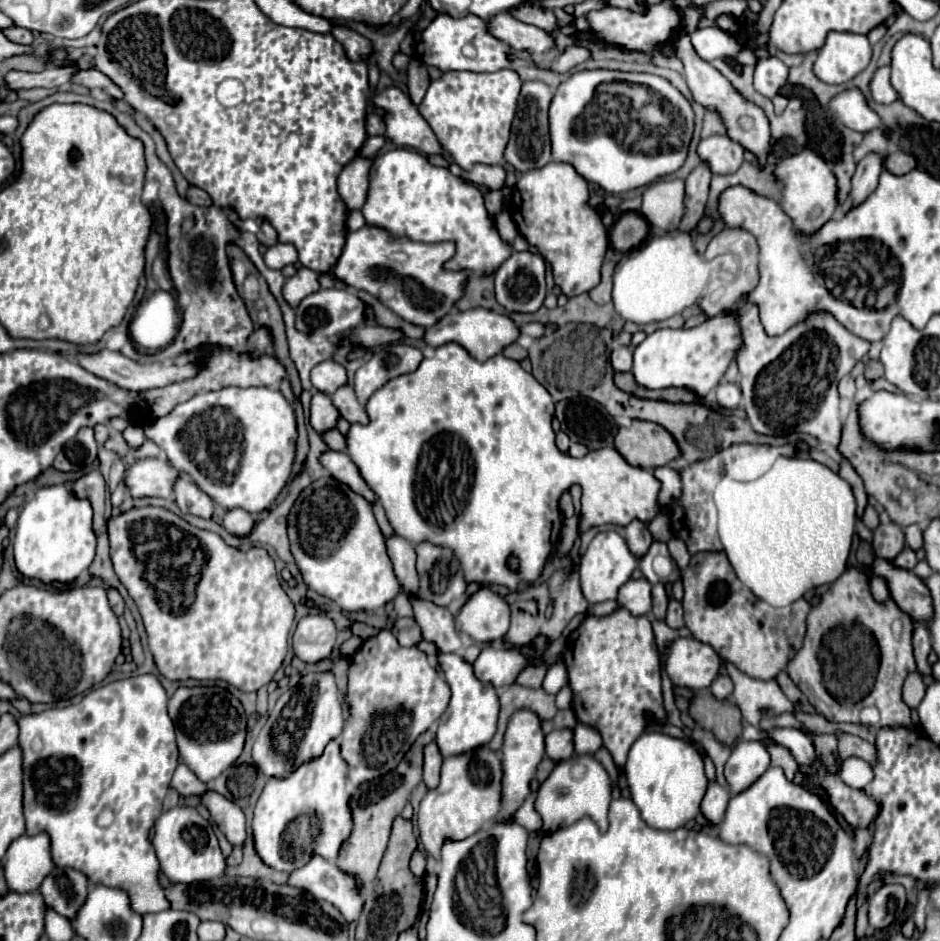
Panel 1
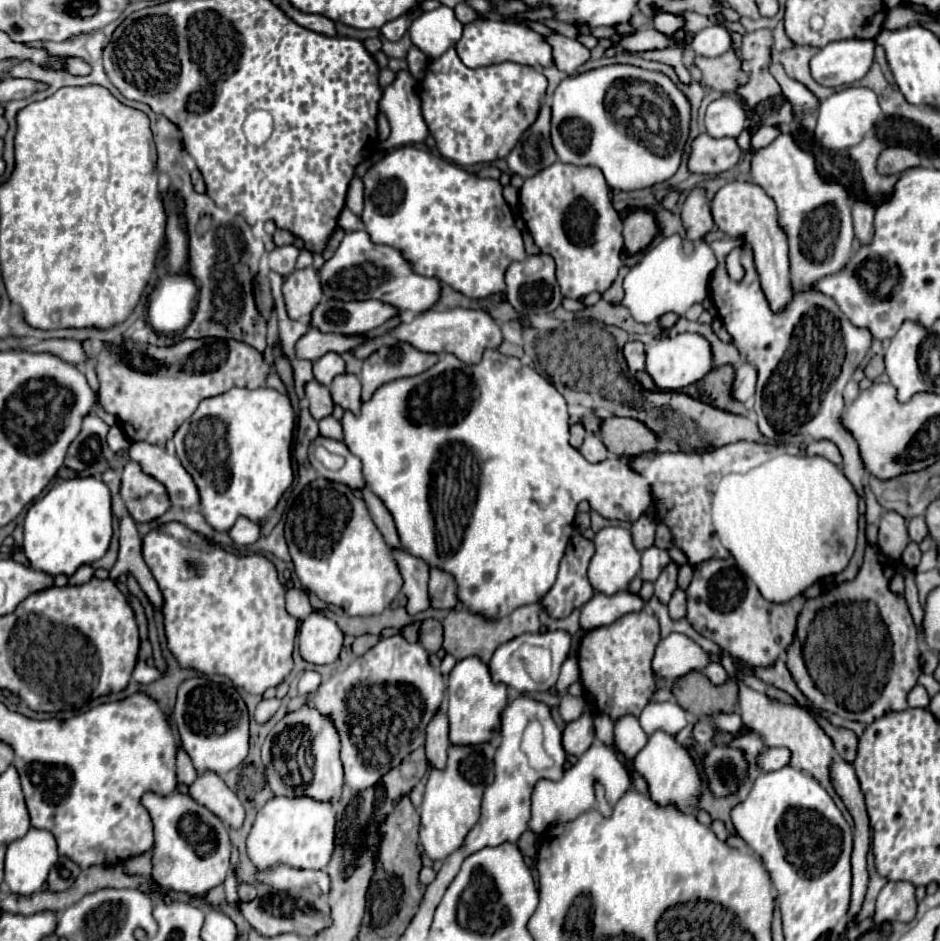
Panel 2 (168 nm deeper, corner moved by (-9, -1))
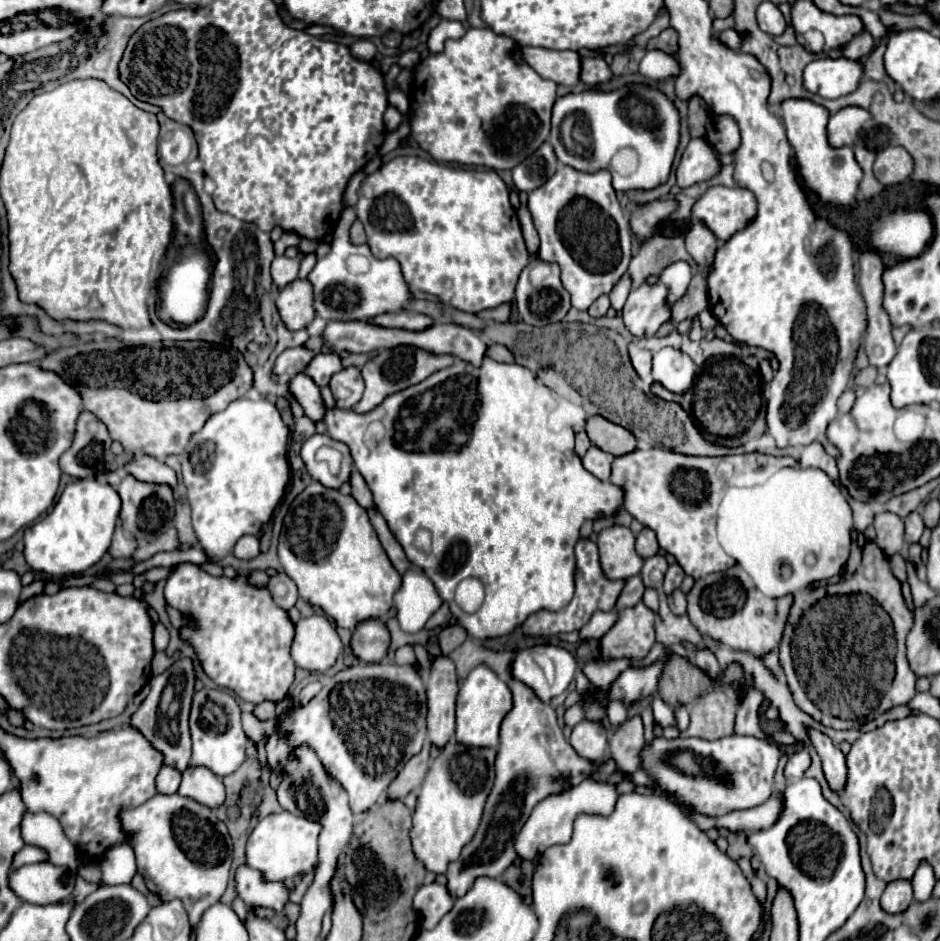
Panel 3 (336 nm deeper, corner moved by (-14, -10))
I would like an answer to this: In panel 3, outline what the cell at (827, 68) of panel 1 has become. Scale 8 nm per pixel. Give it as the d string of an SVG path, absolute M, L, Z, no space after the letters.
M838 57L816 59L804 69L804 87L824 99L838 99L852 93L862 79L862 63Z

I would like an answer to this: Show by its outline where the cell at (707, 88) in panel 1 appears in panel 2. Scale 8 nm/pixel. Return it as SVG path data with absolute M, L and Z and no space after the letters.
M651 4L651 10L653 10L653 28L659 30L661 34L665 34L667 38L673 38L675 32L679 30L685 30L685 16L677 16L673 12L667 12L655 4Z

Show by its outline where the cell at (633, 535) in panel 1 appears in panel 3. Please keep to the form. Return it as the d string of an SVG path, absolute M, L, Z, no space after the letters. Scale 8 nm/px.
M642 529L640 535L636 537L636 553L642 557L642 559L648 559L652 555L658 553L658 541L656 541L656 535L652 529Z

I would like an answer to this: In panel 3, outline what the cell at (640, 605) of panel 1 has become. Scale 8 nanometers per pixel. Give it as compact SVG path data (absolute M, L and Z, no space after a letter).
M596 611L592 615L592 619L580 629L580 639L600 639L614 623L616 623L618 615L614 611L604 613L604 611Z

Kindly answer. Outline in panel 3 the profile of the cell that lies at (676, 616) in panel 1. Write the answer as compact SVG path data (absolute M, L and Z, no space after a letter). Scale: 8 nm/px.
M680 589L672 591L672 593L668 595L668 605L670 605L670 611L672 611L674 615L684 615L684 613L686 613L686 595L684 595Z

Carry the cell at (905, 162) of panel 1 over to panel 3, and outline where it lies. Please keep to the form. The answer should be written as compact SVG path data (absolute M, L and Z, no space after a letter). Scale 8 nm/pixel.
M886 147L876 157L876 179L884 185L896 185L910 177L914 161L904 147Z

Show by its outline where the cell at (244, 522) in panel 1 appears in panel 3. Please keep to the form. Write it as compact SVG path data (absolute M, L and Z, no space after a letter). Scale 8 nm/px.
M244 535L238 539L236 547L234 547L234 555L238 559L254 559L256 555L260 553L260 547L258 547L258 537L254 535Z

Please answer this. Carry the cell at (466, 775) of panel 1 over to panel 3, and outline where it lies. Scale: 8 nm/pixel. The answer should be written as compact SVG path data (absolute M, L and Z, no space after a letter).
M452 737L430 765L420 787L410 829L412 851L428 871L436 875L446 873L448 863L456 861L462 847L472 841L482 819L484 801L494 785L494 757L494 749L468 747Z

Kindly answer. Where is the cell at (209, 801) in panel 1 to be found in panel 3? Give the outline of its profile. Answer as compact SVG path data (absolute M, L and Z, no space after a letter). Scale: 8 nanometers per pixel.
M192 765L182 771L182 783L178 793L212 809L220 807L226 799L222 779L212 771L208 771L206 767L192 767Z

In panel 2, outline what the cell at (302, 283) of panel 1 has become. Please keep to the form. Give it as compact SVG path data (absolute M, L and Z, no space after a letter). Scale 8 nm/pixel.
M309 266L305 270L291 272L283 282L283 296L285 296L287 312L293 320L299 320L301 316L309 316L311 310L323 298L323 288L317 270Z

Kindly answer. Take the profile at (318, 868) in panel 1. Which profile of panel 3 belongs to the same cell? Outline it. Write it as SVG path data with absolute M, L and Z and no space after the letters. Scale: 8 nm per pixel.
M240 865L236 869L236 893L246 905L256 907L268 907L274 911L282 911L290 891L284 883L270 883L264 881L262 875L256 869L250 869L248 865Z

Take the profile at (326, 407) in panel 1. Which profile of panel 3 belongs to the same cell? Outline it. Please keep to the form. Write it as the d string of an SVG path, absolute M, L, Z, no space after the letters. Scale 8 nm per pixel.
M296 373L290 379L290 393L296 397L296 401L312 421L320 421L324 417L326 407L320 397L320 389L316 387L316 383L312 383L312 379L308 379L306 373Z

